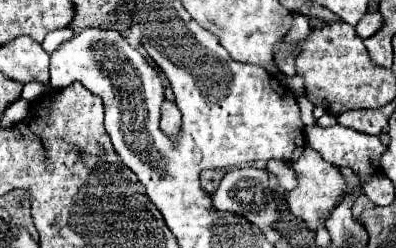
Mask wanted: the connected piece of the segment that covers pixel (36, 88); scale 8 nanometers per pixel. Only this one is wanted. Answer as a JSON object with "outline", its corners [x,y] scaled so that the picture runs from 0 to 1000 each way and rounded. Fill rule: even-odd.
{"outline":[[[73,331],[58,347],[53,395],[71,403],[73,411],[93,403],[91,395],[104,387],[111,347],[101,331]]]}

